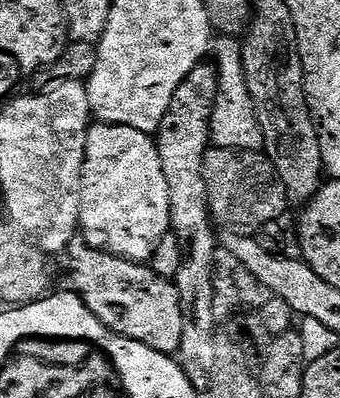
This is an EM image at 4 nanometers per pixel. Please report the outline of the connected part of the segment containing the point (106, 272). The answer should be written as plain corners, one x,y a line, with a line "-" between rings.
83,237
72,240
66,252
72,270
71,290
114,333
138,341
163,355
175,356
182,345
182,301
175,282
158,277
151,266
135,263
109,251
99,251

